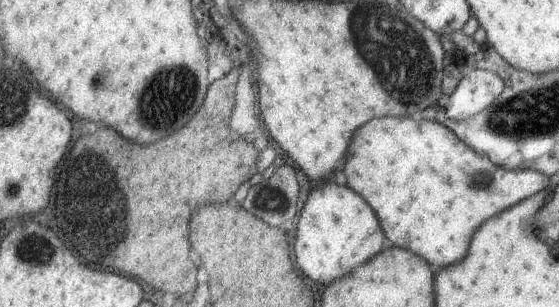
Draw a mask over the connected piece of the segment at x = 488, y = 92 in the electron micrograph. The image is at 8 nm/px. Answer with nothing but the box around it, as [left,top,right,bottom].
[437,69,504,120]

